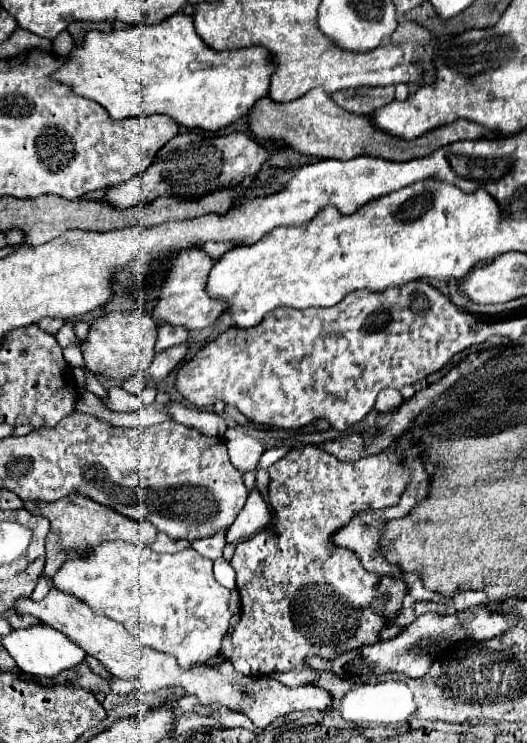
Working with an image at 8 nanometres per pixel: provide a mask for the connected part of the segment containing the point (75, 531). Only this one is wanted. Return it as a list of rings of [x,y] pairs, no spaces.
[[[65,497],[55,503],[43,503],[43,501],[23,501],[25,509],[37,515],[45,515],[53,525],[51,533],[47,537],[47,563],[43,575],[53,577],[55,571],[65,561],[65,555],[69,551],[83,551],[93,543],[107,541],[107,539],[121,539],[121,541],[133,541],[133,543],[151,543],[157,535],[157,529],[149,521],[137,521],[129,519],[105,505],[97,505],[97,501],[89,501],[89,497]]]

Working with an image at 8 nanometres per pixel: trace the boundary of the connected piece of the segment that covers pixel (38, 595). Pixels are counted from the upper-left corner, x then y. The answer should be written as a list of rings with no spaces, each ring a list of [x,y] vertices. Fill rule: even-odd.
[[[40,577],[30,598],[33,599],[34,601],[40,601],[45,597],[45,595],[47,595],[52,585],[53,584],[51,579]]]

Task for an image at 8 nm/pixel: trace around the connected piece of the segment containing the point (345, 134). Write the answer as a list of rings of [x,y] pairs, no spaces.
[[[313,89],[305,97],[295,99],[291,103],[275,103],[269,97],[263,97],[249,111],[249,129],[261,143],[283,143],[301,155],[311,155],[319,159],[337,159],[337,161],[349,161],[361,155],[381,157],[387,161],[411,161],[417,157],[425,157],[437,151],[439,147],[455,141],[483,139],[483,137],[495,139],[493,133],[481,129],[475,123],[455,121],[453,125],[445,125],[441,129],[429,131],[425,133],[425,137],[419,137],[415,141],[399,141],[397,137],[389,137],[379,129],[375,129],[367,115],[355,115],[335,105],[333,99],[323,89]]]

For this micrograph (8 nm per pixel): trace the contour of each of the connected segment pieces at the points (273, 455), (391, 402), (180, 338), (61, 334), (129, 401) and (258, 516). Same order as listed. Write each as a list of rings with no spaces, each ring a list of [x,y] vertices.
[[[279,447],[279,449],[269,449],[269,451],[265,451],[265,453],[261,455],[261,461],[259,461],[257,469],[267,469],[267,467],[271,467],[271,465],[273,465],[277,459],[281,459],[287,451],[289,451],[287,447]]]
[[[383,389],[379,393],[377,401],[375,401],[375,409],[381,411],[381,413],[393,411],[393,409],[397,409],[401,405],[401,401],[403,401],[403,397],[401,397],[399,391],[395,391],[395,389]]]
[[[159,325],[159,335],[157,335],[157,343],[155,343],[155,353],[161,353],[173,345],[181,345],[183,341],[187,341],[189,331],[185,327],[171,327],[171,325]]]
[[[67,323],[57,331],[57,335],[55,335],[55,337],[57,337],[57,341],[59,341],[59,345],[61,345],[61,347],[67,347],[67,345],[71,345],[71,343],[79,341],[79,339],[75,337],[73,329],[71,329]]]
[[[111,387],[109,391],[107,391],[105,407],[111,409],[111,411],[129,411],[129,413],[131,413],[131,411],[143,409],[143,403],[141,403],[135,395],[123,391],[121,387]]]
[[[255,487],[249,493],[249,499],[247,499],[243,511],[239,513],[235,523],[227,530],[226,540],[228,543],[233,543],[239,542],[239,539],[247,539],[247,537],[255,535],[257,531],[265,531],[269,527],[269,521],[271,521],[269,507],[263,501],[259,489]]]

